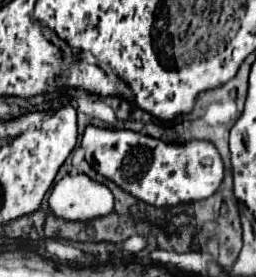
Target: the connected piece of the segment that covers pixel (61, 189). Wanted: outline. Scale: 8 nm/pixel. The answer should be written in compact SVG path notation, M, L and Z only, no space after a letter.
M84 173L62 177L48 199L56 217L70 221L90 221L108 215L114 207L114 195L104 183Z

